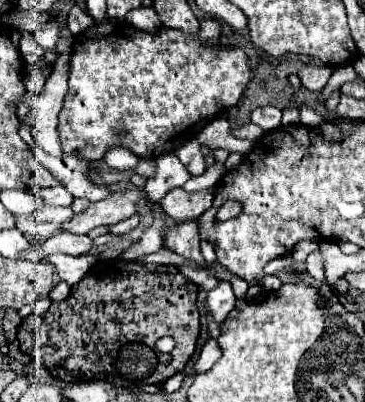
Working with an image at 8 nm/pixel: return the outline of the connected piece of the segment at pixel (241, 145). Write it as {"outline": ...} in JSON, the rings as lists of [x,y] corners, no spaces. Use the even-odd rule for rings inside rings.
{"outline":[[[214,119],[210,125],[206,125],[200,131],[198,141],[202,145],[208,145],[210,149],[228,149],[228,151],[240,153],[240,155],[244,155],[252,147],[252,141],[236,139],[230,135],[230,123],[226,119]]]}

